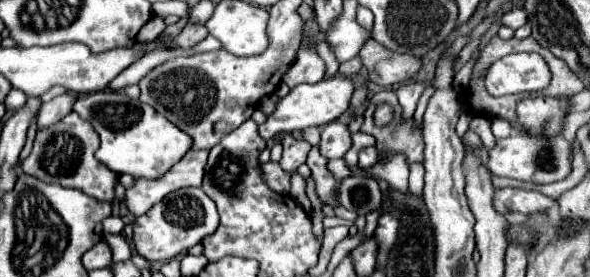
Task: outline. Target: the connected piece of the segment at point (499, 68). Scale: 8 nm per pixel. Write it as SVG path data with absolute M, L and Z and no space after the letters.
M513 53L497 59L485 77L487 93L493 97L511 93L541 91L549 85L551 73L539 53Z

